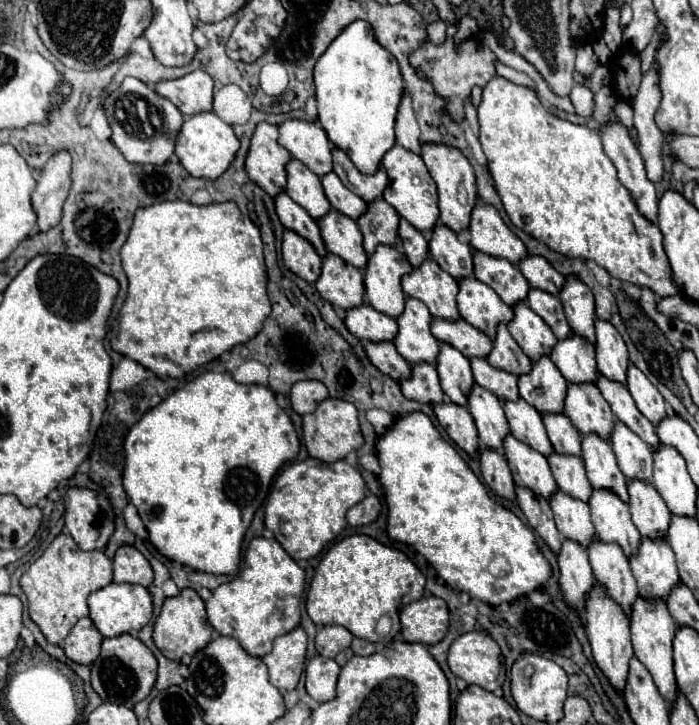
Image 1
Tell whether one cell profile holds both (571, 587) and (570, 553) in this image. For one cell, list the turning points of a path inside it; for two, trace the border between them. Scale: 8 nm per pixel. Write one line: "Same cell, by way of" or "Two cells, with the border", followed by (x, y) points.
Same cell, by way of (569, 580)

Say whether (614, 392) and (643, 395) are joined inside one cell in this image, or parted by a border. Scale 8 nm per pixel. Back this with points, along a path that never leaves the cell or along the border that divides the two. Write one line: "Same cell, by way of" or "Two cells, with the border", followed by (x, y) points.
Two cells, with the border (626, 384), (640, 413), (655, 426)

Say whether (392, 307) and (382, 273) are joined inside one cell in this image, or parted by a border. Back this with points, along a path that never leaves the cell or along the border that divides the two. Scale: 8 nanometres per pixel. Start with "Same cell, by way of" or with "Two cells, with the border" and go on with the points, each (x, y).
Same cell, by way of (388, 284)

